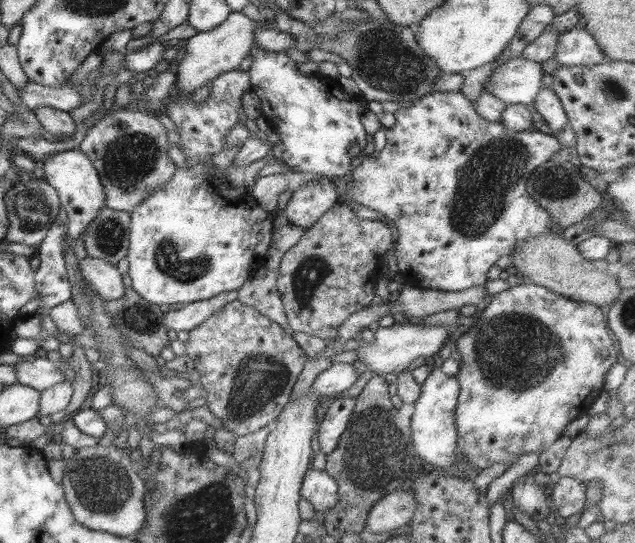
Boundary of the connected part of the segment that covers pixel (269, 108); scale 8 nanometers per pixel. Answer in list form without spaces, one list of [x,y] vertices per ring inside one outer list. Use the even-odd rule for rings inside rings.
[[[253,44],[249,47],[248,56],[251,66],[248,70],[250,90],[261,100],[261,116],[267,120],[274,135],[280,140],[272,148],[273,156],[287,165],[288,170],[296,173],[311,173],[331,179],[333,176],[342,177],[350,168],[351,160],[367,143],[365,131],[361,125],[361,114],[365,112],[365,101],[358,95],[347,94],[337,80],[327,80],[318,75],[302,76],[296,62],[289,59],[283,51],[271,52]]]

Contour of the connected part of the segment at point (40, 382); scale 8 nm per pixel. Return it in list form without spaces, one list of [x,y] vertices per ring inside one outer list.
[[[35,357],[32,362],[17,362],[14,364],[13,370],[15,383],[28,386],[37,392],[41,392],[69,377],[69,373],[59,371],[55,363],[46,358]]]

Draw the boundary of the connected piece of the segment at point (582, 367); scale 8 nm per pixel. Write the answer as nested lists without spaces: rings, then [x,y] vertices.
[[[519,283],[513,288],[507,288],[503,292],[493,295],[491,302],[481,312],[481,316],[475,320],[475,324],[471,324],[471,328],[457,340],[454,350],[455,357],[459,363],[455,377],[460,385],[457,406],[455,406],[454,410],[456,452],[463,456],[469,470],[481,471],[499,462],[506,464],[508,467],[517,462],[517,459],[522,454],[543,452],[561,436],[563,429],[569,422],[586,415],[597,395],[600,395],[603,391],[605,373],[614,362],[617,362],[617,346],[610,336],[611,334],[606,328],[604,309],[587,302],[573,302],[570,299],[563,298],[563,296],[553,294],[550,290],[543,289],[543,286],[536,286],[532,283]]]

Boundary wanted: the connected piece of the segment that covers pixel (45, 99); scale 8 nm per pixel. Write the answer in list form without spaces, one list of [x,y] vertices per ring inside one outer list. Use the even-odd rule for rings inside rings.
[[[27,82],[16,91],[20,104],[30,111],[38,106],[48,106],[67,112],[82,104],[80,92],[69,82],[59,86]]]

